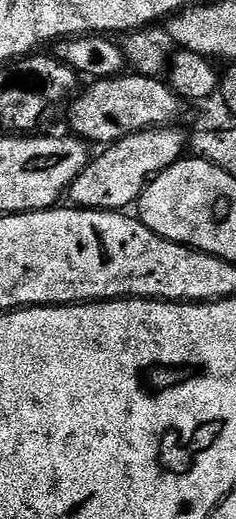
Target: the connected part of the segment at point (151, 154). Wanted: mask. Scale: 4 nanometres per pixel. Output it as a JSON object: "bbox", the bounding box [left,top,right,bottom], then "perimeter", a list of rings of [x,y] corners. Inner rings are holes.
{"bbox":[67,127,187,212],"perimeter":[[[180,127],[148,128],[131,134],[119,142],[108,145],[102,156],[94,155],[89,165],[75,178],[67,190],[67,196],[78,208],[95,208],[103,212],[125,210],[136,205],[150,180],[167,170],[187,152],[187,136],[180,132]]]}

